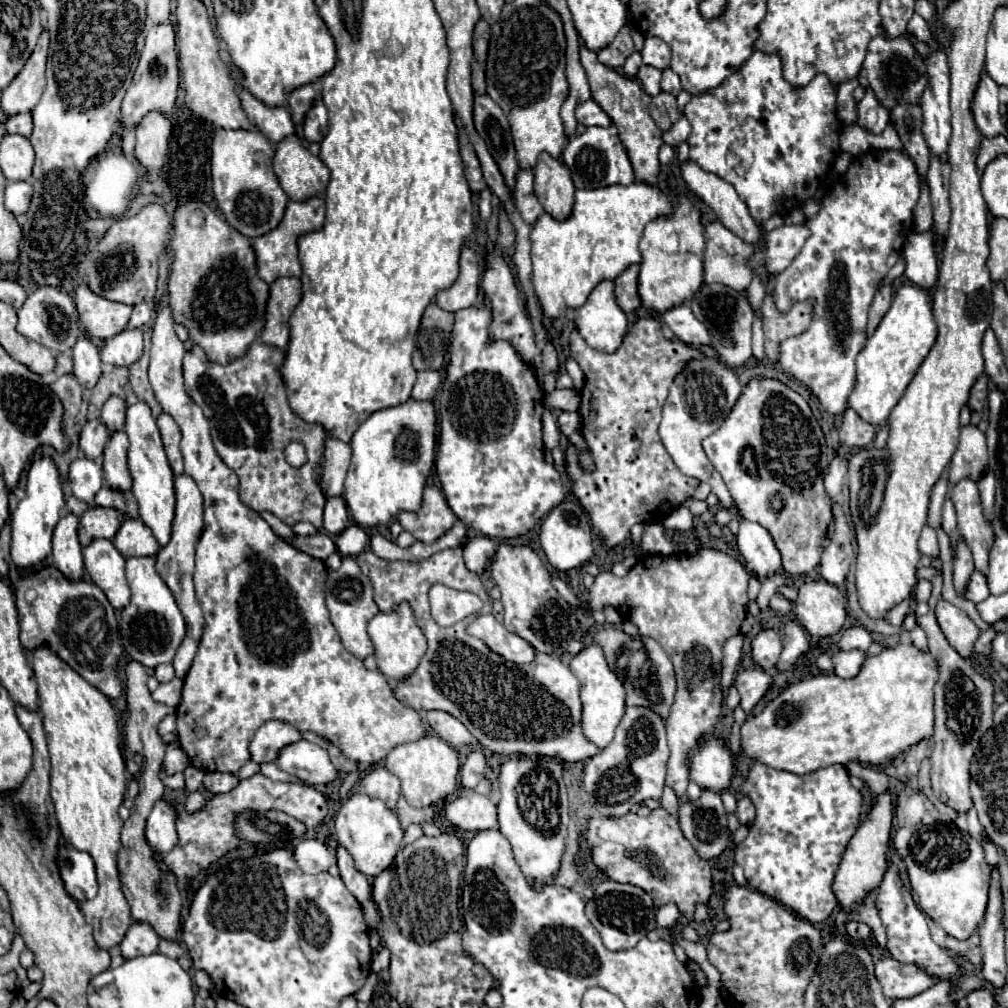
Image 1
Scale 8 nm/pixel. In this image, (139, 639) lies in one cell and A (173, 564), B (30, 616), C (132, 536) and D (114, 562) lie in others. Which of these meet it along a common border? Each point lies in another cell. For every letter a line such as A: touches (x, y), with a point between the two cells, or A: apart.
A: touches (176, 605)
B: touches (119, 632)
C: touches (140, 556)
D: touches (128, 585)

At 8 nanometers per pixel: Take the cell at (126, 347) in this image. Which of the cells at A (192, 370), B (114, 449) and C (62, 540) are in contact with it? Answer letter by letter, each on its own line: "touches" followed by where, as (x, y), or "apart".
A: apart
B: apart
C: apart

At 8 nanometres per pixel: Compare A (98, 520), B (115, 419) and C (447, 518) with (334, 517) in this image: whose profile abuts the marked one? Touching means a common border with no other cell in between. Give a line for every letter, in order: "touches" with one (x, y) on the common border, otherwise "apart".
A: apart
B: apart
C: apart

